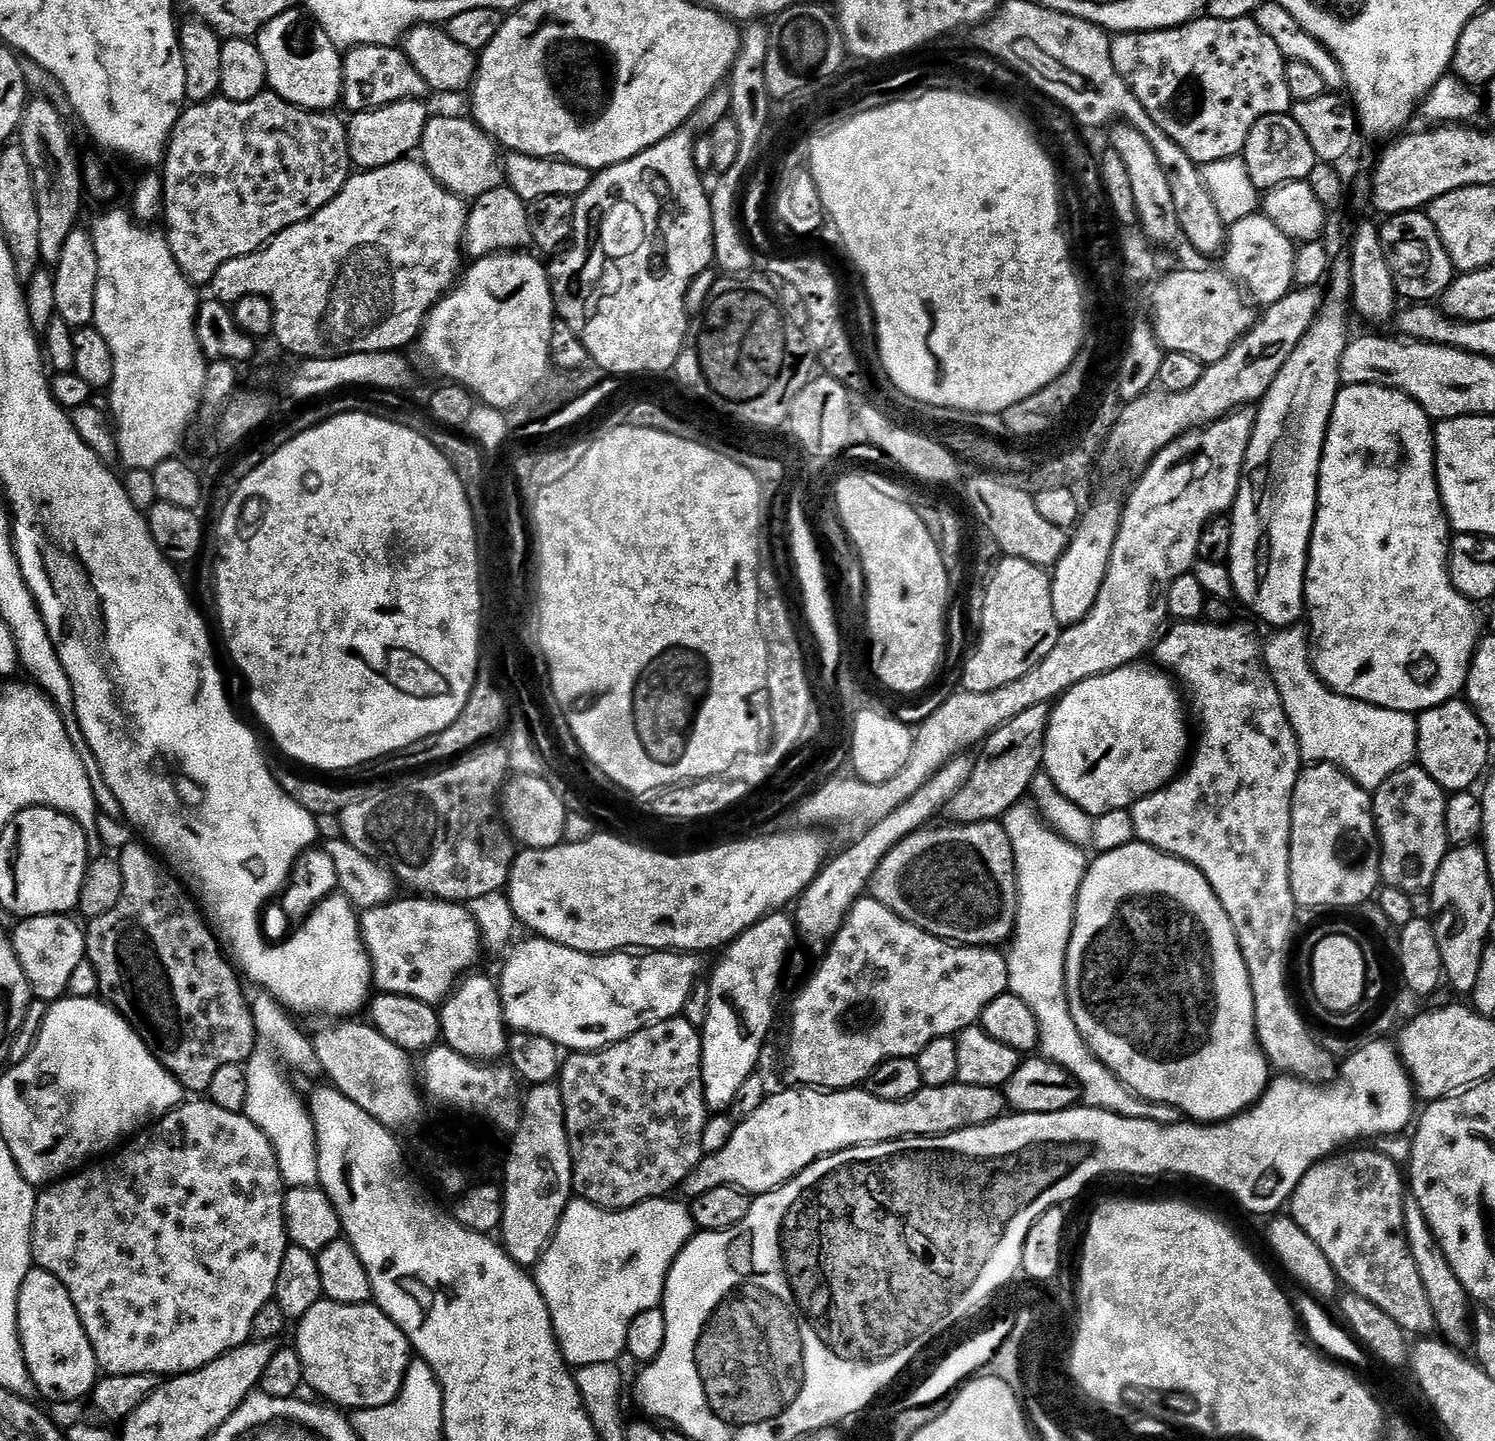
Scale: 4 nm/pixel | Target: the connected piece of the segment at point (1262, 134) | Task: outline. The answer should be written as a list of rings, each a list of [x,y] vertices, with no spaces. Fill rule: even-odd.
[[[1291,114],[1264,116],[1254,122],[1246,138],[1242,161],[1250,182],[1257,190],[1276,188],[1280,184],[1289,184],[1295,180],[1307,181],[1308,175],[1318,163],[1306,134],[1302,134],[1302,126],[1294,122]]]

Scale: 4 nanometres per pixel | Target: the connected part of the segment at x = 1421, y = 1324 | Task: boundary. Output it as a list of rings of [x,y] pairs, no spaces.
[[[1344,1150],[1339,1154],[1324,1157],[1314,1166],[1310,1166],[1310,1170],[1306,1170],[1304,1177],[1298,1182],[1296,1189],[1292,1191],[1290,1197],[1290,1215],[1298,1226],[1302,1226],[1302,1230],[1306,1230],[1306,1234],[1310,1234],[1310,1238],[1318,1246],[1318,1250],[1322,1250],[1322,1254],[1326,1254],[1326,1258],[1330,1262],[1330,1266],[1336,1272],[1337,1281],[1347,1291],[1352,1292],[1356,1296],[1366,1298],[1366,1302],[1374,1302],[1374,1306],[1378,1306],[1378,1310],[1382,1310],[1386,1314],[1390,1314],[1390,1318],[1394,1318],[1394,1322],[1399,1328],[1403,1328],[1405,1333],[1411,1334],[1416,1338],[1428,1338],[1437,1331],[1436,1315],[1434,1310],[1430,1310],[1430,1298],[1426,1298],[1426,1286],[1422,1286],[1422,1278],[1418,1274],[1418,1266],[1414,1266],[1414,1258],[1410,1254],[1410,1246],[1408,1239],[1404,1233],[1404,1198],[1406,1195],[1406,1184],[1400,1181],[1400,1172],[1396,1169],[1396,1164],[1388,1156],[1383,1156],[1380,1152],[1348,1152],[1352,1150]]]

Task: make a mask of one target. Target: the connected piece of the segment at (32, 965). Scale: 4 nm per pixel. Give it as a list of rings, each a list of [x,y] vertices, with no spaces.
[[[68,914],[55,916],[35,916],[23,918],[15,929],[11,929],[10,935],[14,954],[22,966],[22,970],[28,979],[28,985],[32,987],[33,997],[45,1002],[55,1002],[65,995],[70,986],[70,978],[78,967],[78,962],[86,958],[88,951],[88,937],[83,927],[72,921]]]

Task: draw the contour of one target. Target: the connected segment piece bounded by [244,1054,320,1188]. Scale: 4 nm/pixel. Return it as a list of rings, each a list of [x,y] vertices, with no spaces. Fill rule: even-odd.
[[[253,1055],[246,1067],[246,1106],[244,1112],[270,1138],[276,1151],[280,1173],[285,1185],[313,1186],[319,1181],[318,1154],[316,1153],[316,1127],[309,1105],[284,1081],[282,1073],[268,1056]]]

